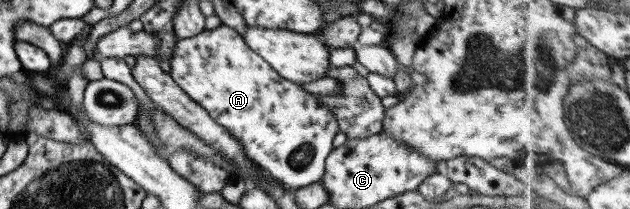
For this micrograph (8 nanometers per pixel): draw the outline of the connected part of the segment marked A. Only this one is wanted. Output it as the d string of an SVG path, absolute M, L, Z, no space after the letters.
M222 24L194 37L178 39L169 62L172 67L169 74L171 79L190 99L201 105L218 125L225 127L232 138L240 142L243 152L258 168L291 190L321 181L325 172L325 159L333 150L334 136L340 133L336 116L301 84L280 77L260 55L244 43L244 39L234 29Z

